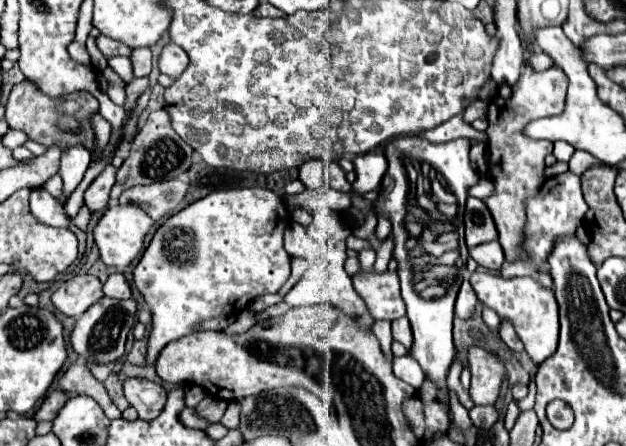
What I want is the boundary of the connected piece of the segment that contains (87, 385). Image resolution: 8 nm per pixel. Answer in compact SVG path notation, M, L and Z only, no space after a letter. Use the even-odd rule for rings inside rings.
M74 363L68 367L68 371L60 377L60 389L66 395L88 395L96 399L96 403L102 407L104 415L108 419L118 419L122 413L116 409L116 405L110 401L104 385L92 377L88 367L84 363Z

